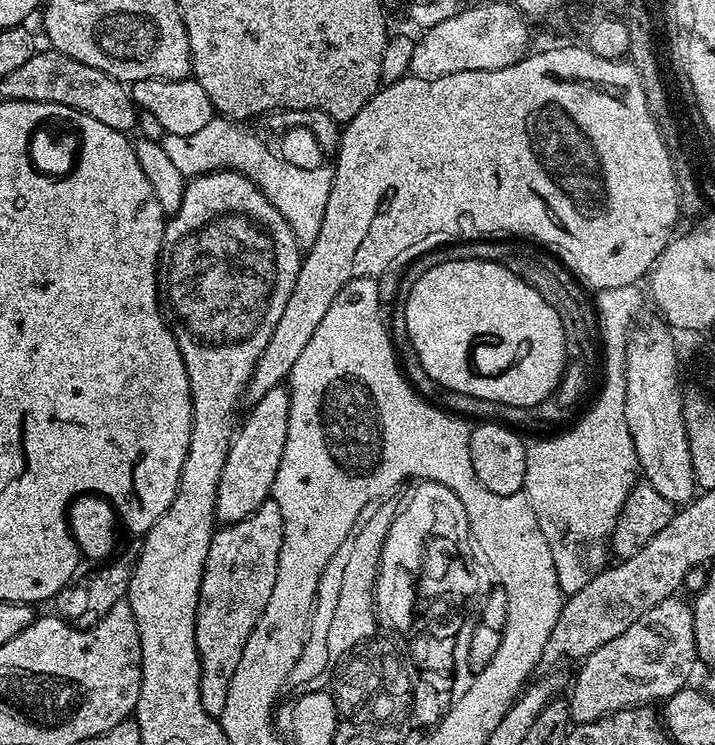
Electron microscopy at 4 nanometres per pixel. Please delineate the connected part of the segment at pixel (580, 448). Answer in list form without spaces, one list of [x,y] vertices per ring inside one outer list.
[[[631,284],[610,286],[595,293],[596,320],[600,323],[598,340],[602,345],[602,376],[604,372],[600,397],[584,417],[581,415],[571,425],[573,428],[569,432],[527,445],[526,478],[522,491],[538,518],[538,526],[542,526],[550,554],[554,554],[558,586],[565,597],[582,590],[594,575],[594,567],[588,561],[592,547],[603,540],[605,543],[611,537],[620,511],[638,483],[636,451],[626,426],[624,359],[628,338],[637,323],[636,315],[644,300],[646,304],[645,293],[643,296],[640,290],[640,284]]]

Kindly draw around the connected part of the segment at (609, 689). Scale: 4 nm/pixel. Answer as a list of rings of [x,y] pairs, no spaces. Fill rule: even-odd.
[[[673,598],[658,602],[658,606],[650,606],[638,622],[630,622],[630,627],[618,634],[618,638],[610,638],[606,646],[586,656],[581,666],[572,696],[569,697],[569,715],[575,723],[600,720],[618,709],[646,706],[662,702],[678,693],[691,680],[694,668],[698,666],[696,647],[694,646],[694,618],[687,599]]]

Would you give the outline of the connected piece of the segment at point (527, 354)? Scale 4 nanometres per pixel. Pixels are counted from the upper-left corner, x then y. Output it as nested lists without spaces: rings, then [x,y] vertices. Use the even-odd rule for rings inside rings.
[[[441,259],[439,263],[433,268],[426,269],[413,282],[412,289],[409,290],[408,297],[404,300],[404,328],[408,331],[408,340],[412,343],[411,351],[418,358],[418,362],[422,362],[426,374],[430,374],[430,378],[434,378],[434,382],[438,382],[443,388],[448,388],[452,392],[474,398],[490,398],[490,402],[509,404],[515,408],[535,409],[536,405],[542,403],[558,387],[560,375],[564,372],[564,331],[554,306],[550,306],[550,302],[546,302],[546,298],[542,298],[542,294],[538,294],[538,290],[529,286],[519,271],[511,272],[506,266],[507,263],[495,260],[450,262],[446,259]]]

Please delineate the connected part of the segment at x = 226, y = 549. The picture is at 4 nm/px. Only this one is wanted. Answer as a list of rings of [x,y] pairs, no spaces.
[[[271,498],[262,502],[254,514],[242,518],[233,524],[217,527],[210,542],[210,554],[206,554],[206,566],[202,574],[200,597],[196,607],[196,649],[200,659],[200,697],[206,714],[219,717],[222,706],[226,706],[226,694],[230,691],[230,681],[234,679],[234,670],[238,670],[238,662],[242,659],[242,650],[246,650],[246,638],[258,626],[258,618],[266,610],[266,602],[270,602],[270,590],[274,590],[274,582],[278,574],[278,554],[282,550],[284,523],[282,510],[278,510],[278,502]]]

